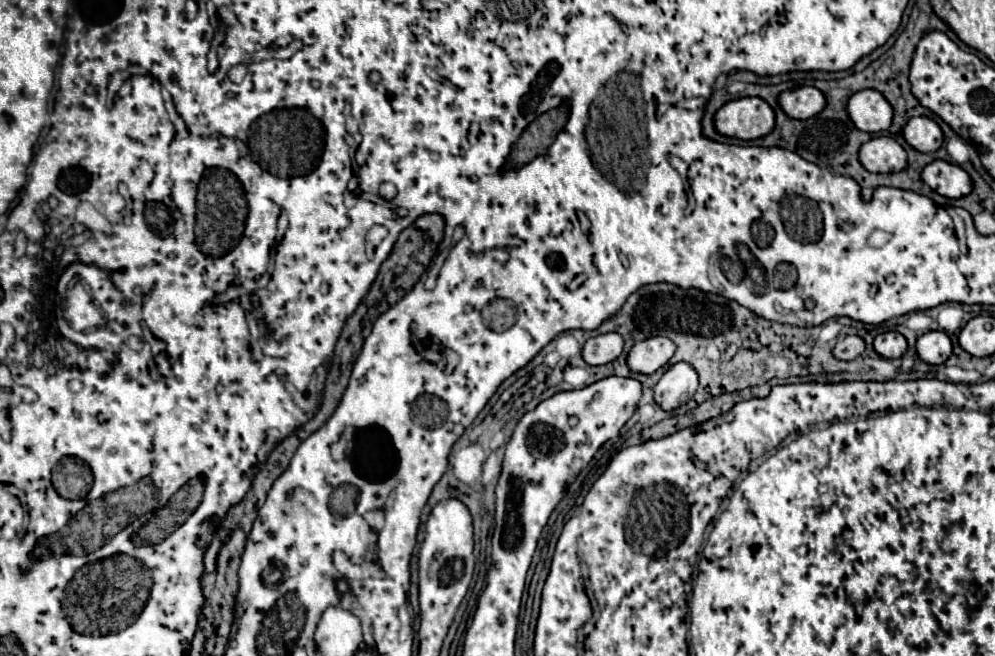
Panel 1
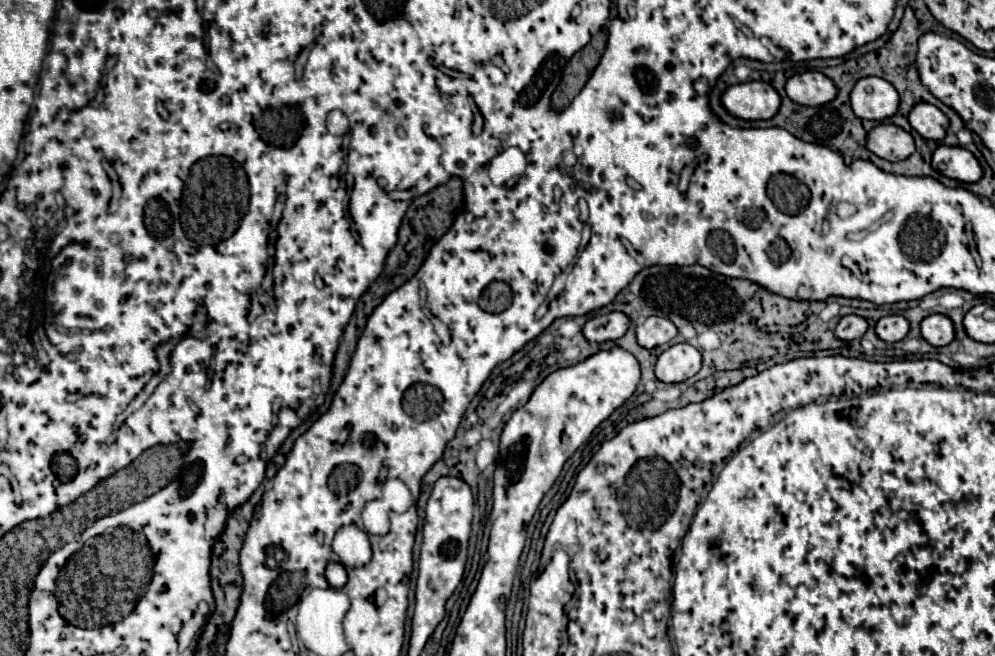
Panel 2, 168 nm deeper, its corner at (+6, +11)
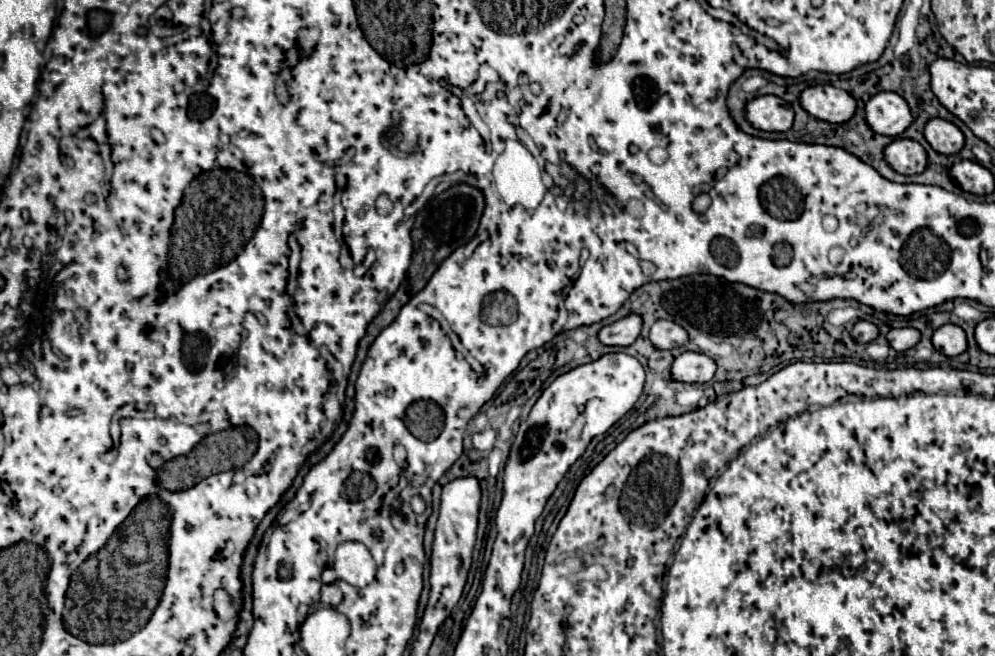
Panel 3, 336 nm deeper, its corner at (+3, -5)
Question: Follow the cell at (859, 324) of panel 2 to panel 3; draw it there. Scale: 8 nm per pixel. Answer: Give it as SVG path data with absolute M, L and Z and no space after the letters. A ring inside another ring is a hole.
M858 320L858 322L854 324L854 328L852 328L852 338L854 338L856 342L872 342L872 340L876 340L878 332L880 332L880 330L878 330L876 324L866 322L866 320Z

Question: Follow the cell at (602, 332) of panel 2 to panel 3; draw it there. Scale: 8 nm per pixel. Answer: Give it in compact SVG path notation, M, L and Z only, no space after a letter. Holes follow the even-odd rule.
M628 314L626 318L608 324L600 330L598 338L606 346L630 346L642 330L642 318L638 314Z

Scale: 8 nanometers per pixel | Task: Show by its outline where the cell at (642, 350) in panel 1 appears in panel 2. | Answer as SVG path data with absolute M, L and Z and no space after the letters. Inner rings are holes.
M649 316L643 324L637 326L635 334L637 334L637 344L639 346L643 346L647 350L653 350L653 348L657 348L661 344L671 342L677 336L677 328L667 318Z

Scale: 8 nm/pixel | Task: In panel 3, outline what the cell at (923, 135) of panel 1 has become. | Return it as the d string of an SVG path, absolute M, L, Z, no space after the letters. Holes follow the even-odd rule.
M932 118L924 128L924 136L940 154L958 154L964 146L962 130L944 118Z

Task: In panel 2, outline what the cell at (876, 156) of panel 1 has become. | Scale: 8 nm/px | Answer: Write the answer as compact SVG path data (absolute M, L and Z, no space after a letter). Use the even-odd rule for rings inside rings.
M879 124L867 134L867 150L883 160L899 162L915 152L911 134L895 124Z

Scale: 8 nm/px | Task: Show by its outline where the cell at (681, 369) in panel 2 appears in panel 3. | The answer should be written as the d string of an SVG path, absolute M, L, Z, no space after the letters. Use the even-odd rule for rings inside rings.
M684 352L672 364L672 378L678 382L710 382L716 372L716 362L702 352Z

